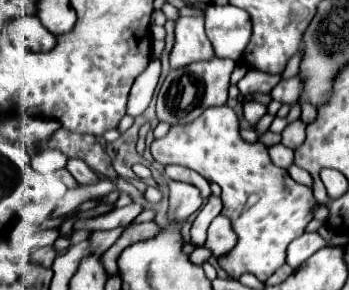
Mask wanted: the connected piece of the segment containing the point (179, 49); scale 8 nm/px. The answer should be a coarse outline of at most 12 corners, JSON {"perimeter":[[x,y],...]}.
{"perimeter":[[204,17],[174,23],[170,67],[212,59]]}

